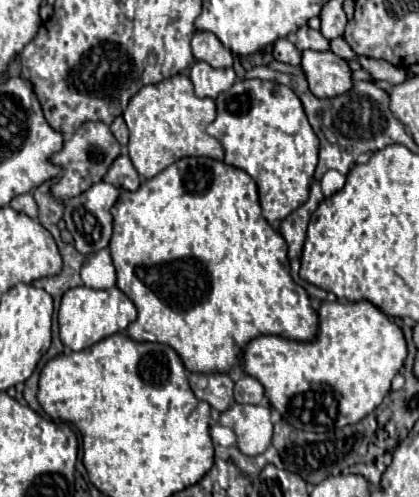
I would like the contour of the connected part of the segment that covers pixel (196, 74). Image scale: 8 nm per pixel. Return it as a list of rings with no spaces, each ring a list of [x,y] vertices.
[[[196,61],[190,69],[190,79],[194,83],[198,97],[216,99],[222,91],[232,87],[236,81],[236,73],[232,67],[228,69],[214,69],[204,61]]]

